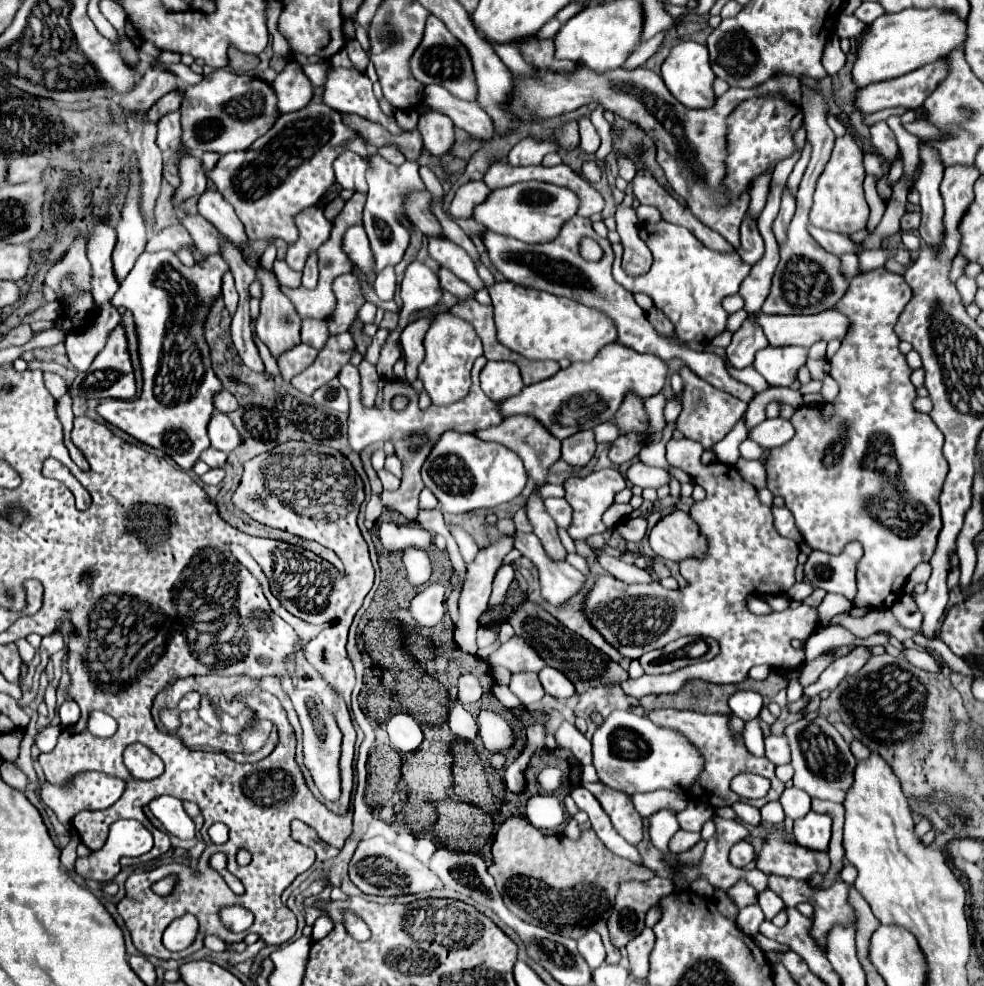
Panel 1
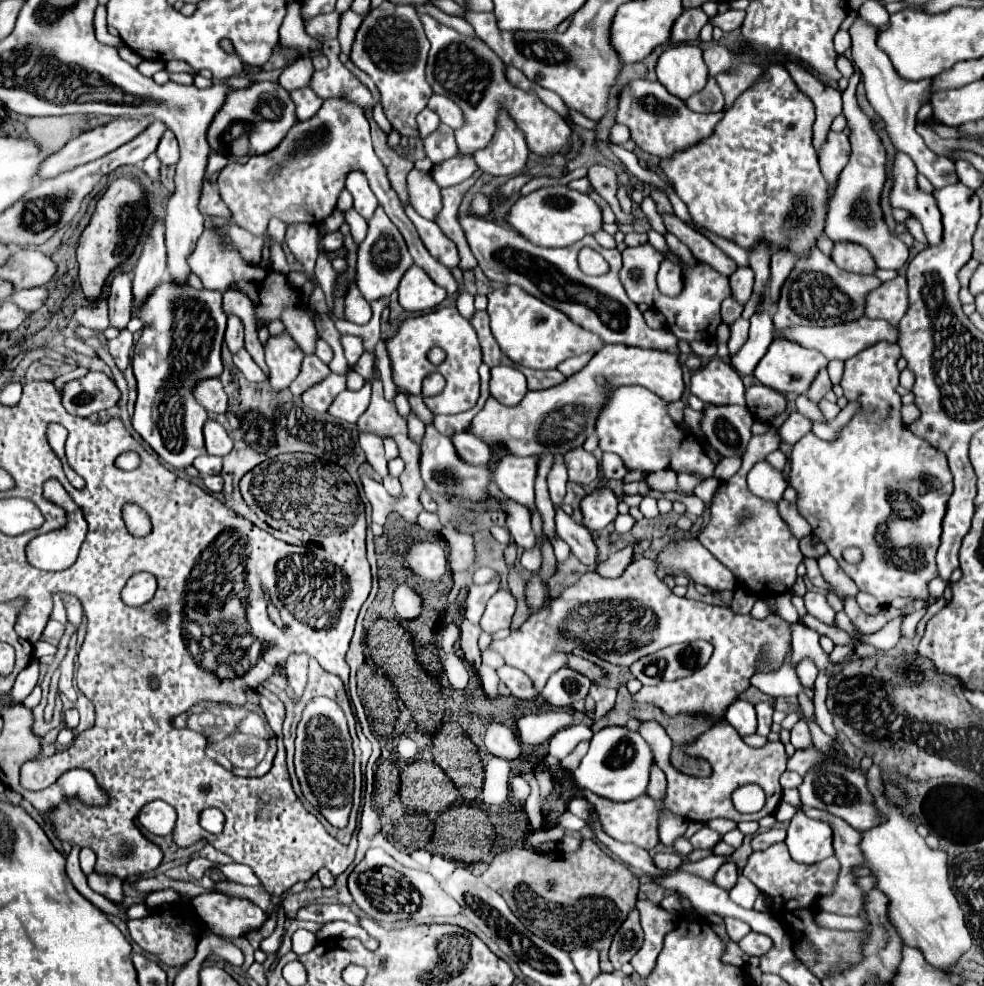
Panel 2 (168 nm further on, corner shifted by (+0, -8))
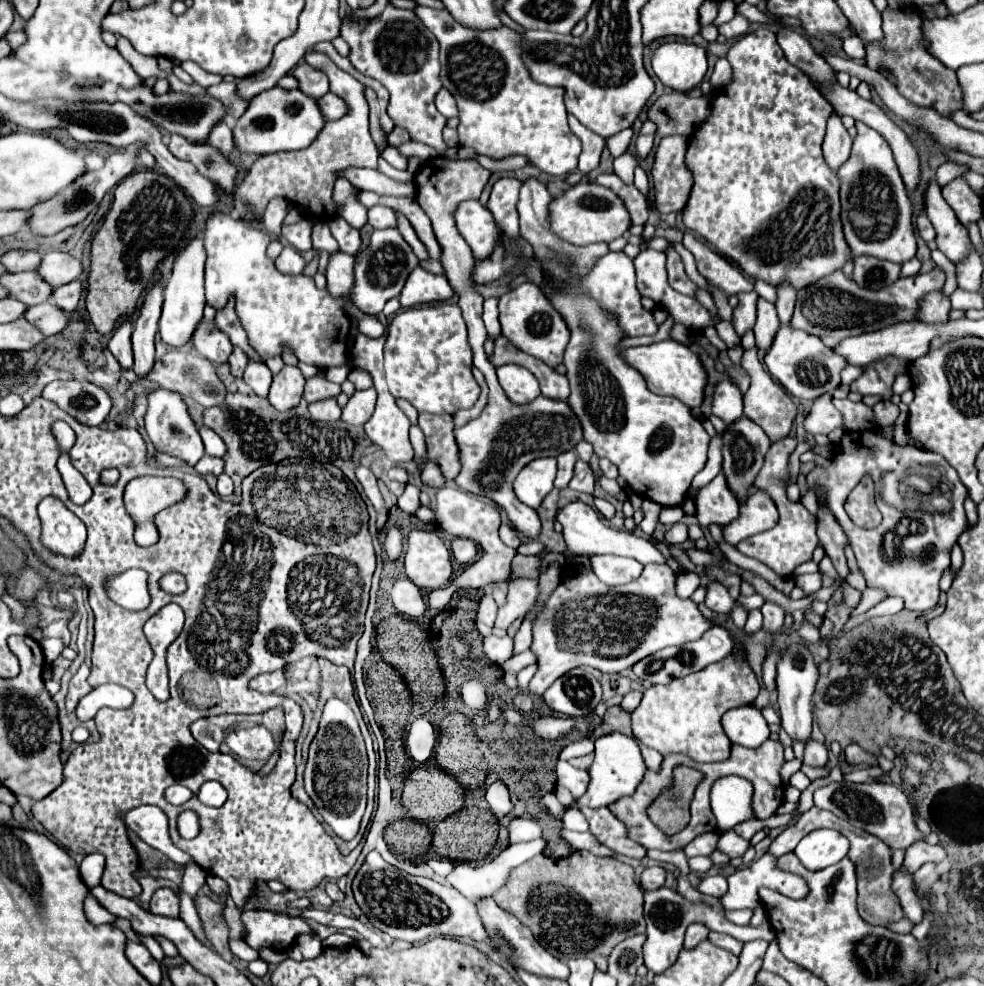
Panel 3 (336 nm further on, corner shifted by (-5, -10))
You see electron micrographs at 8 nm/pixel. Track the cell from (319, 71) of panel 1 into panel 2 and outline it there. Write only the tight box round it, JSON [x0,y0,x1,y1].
[279,56,315,90]

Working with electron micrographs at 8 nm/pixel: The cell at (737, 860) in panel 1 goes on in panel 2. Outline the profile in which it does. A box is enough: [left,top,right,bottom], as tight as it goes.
[715,862,739,890]

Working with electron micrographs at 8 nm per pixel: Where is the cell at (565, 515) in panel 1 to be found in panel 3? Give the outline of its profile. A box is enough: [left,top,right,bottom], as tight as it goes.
[554,450,576,490]

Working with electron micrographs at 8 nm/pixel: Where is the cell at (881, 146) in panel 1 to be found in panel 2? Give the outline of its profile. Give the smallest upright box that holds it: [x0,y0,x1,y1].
[889,150,941,246]

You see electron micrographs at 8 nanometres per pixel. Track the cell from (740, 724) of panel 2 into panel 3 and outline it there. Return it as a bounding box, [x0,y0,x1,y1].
[722,706,770,748]

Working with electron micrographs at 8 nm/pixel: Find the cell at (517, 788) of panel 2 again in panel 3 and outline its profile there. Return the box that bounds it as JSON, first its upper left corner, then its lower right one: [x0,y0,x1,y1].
[540,792,564,818]

